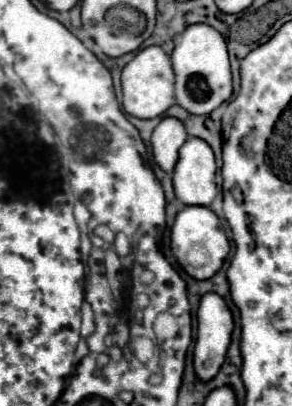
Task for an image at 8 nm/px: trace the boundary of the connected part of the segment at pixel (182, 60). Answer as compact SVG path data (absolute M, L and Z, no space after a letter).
M208 24L188 26L176 42L172 52L172 66L176 74L176 104L190 114L210 114L232 96L232 72L224 36Z

